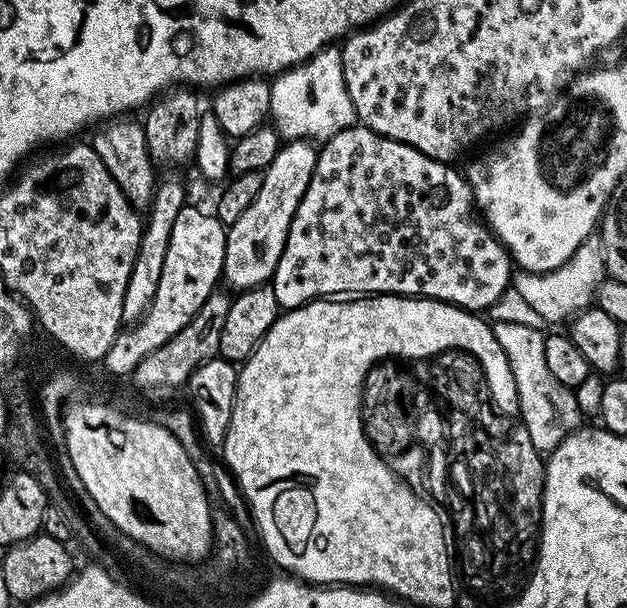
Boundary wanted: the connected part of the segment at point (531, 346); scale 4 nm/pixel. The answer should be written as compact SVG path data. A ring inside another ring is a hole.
M501 321L498 325L494 324L492 330L499 347L503 347L503 355L507 355L507 363L511 363L511 375L515 375L520 424L525 426L537 453L551 454L559 443L563 443L563 439L567 439L569 433L582 428L583 414L579 411L573 390L559 383L559 379L555 379L547 368L543 356L544 332L540 333L525 321Z

